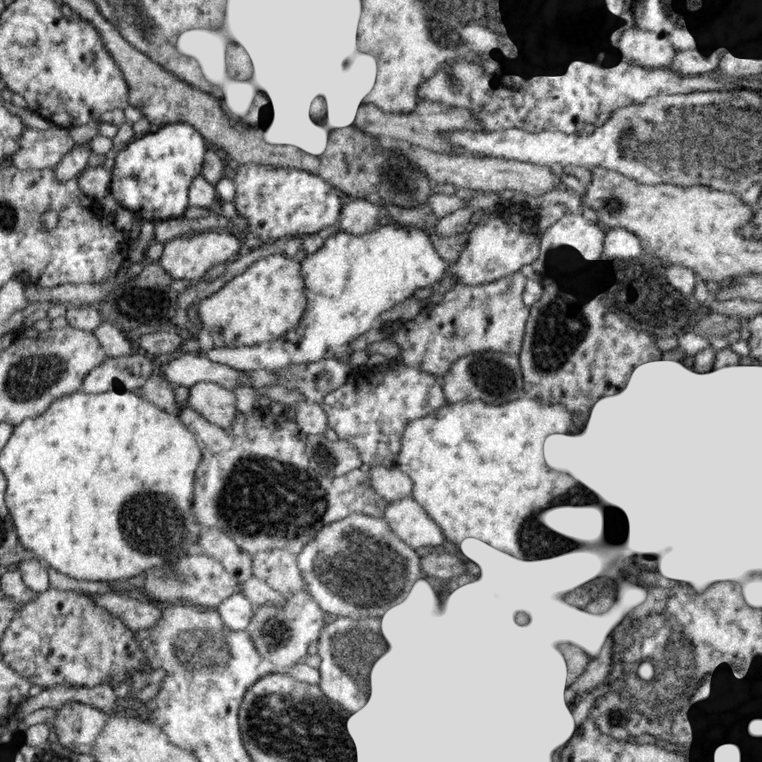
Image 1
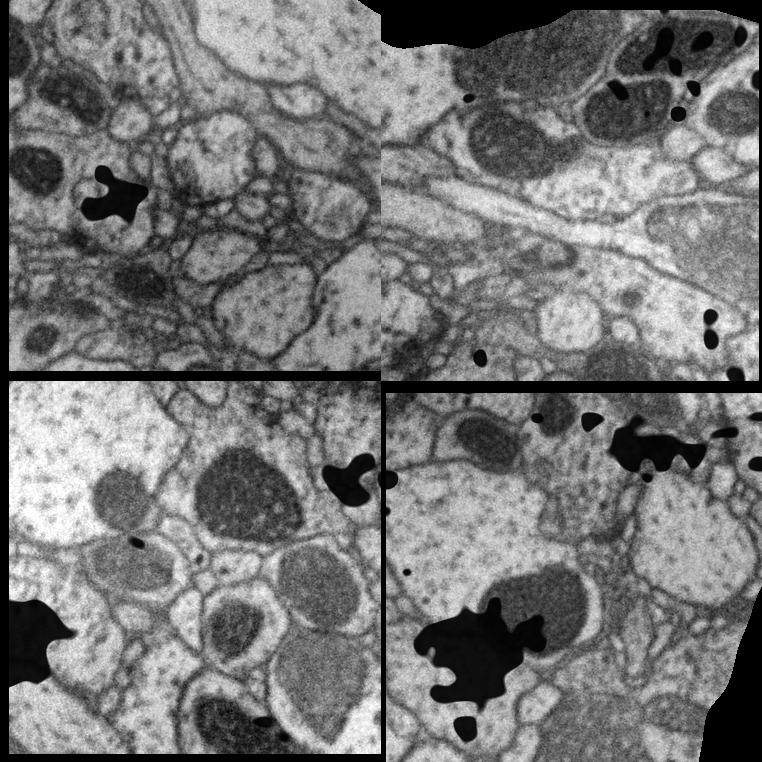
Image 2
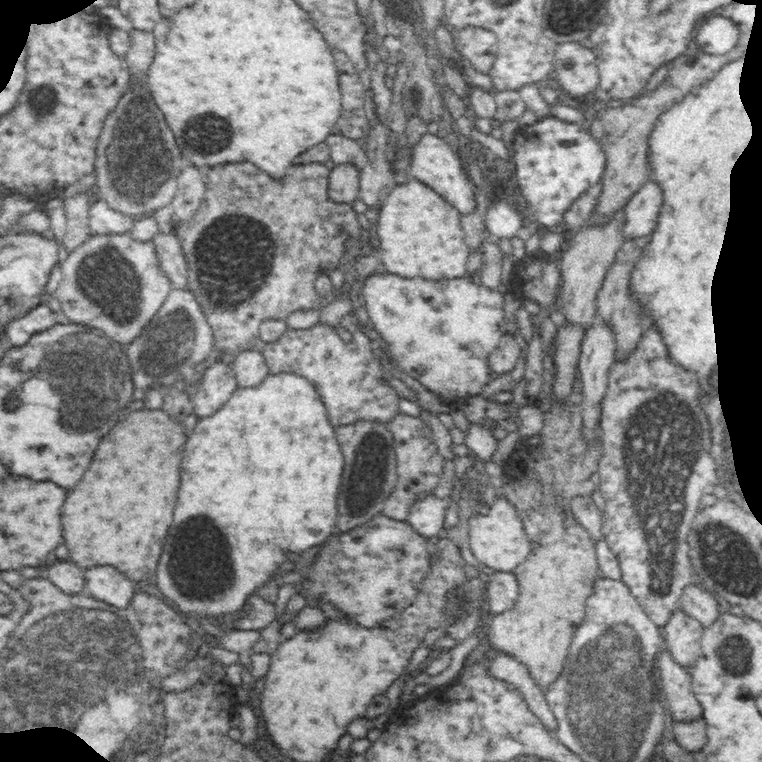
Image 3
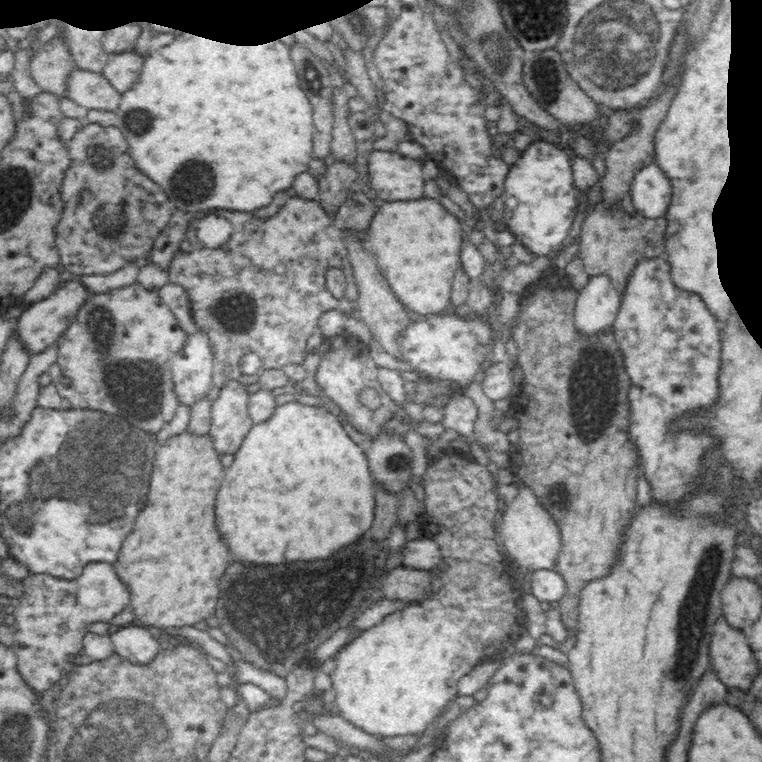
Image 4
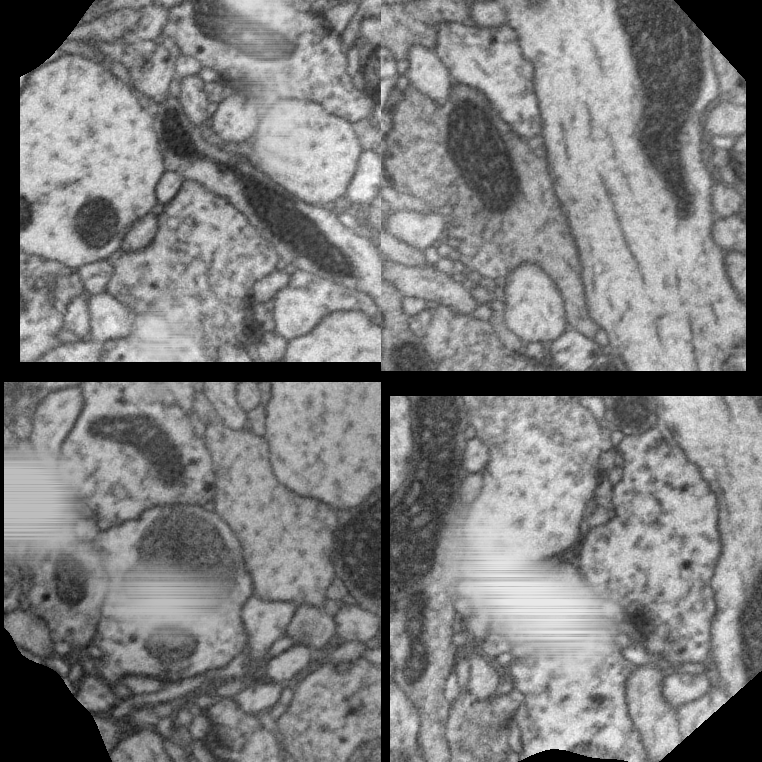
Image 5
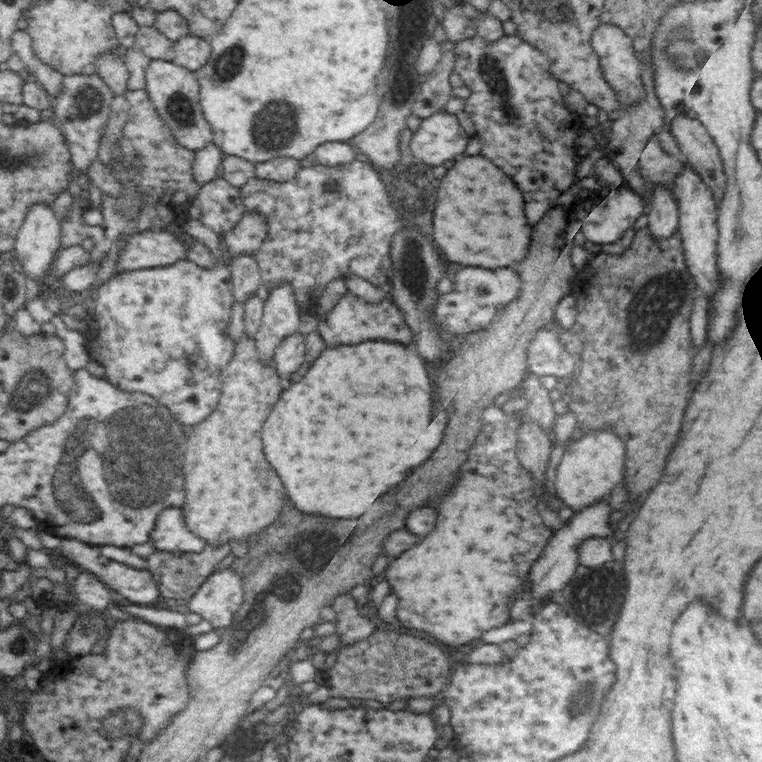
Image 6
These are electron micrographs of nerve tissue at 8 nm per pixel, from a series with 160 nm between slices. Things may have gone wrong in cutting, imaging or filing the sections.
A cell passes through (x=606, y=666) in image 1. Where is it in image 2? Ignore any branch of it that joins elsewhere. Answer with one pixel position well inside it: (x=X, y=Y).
(x=528, y=742)

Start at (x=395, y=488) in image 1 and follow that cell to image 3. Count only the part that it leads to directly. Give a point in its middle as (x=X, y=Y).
(x=250, y=368)

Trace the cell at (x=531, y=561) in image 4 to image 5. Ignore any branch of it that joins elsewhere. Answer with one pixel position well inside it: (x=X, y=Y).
(x=535, y=310)

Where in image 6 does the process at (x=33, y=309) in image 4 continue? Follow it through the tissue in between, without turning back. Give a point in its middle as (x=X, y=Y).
(x=150, y=249)

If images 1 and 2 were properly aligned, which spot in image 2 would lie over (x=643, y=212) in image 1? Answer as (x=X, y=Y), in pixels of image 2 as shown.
(x=656, y=313)

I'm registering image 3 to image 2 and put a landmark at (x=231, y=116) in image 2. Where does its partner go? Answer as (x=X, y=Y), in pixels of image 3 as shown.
(x=593, y=160)

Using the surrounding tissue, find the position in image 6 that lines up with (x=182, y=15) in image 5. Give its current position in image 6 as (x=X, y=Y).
(x=467, y=37)

